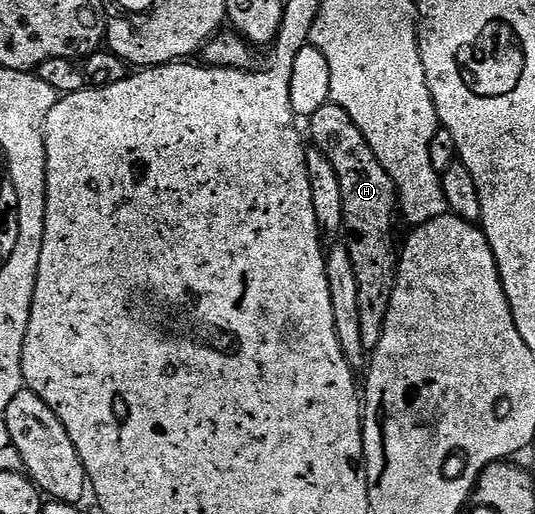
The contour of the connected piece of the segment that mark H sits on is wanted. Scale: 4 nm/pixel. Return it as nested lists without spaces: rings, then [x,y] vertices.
[[[329,101],[307,120],[306,131],[312,134],[311,146],[325,155],[334,167],[341,185],[343,230],[348,231],[346,246],[350,261],[354,261],[354,273],[358,273],[358,318],[362,320],[362,345],[371,349],[378,345],[382,329],[386,325],[386,313],[390,309],[392,290],[396,284],[398,243],[392,240],[392,218],[398,215],[396,186],[382,169],[374,149],[366,145],[366,137],[350,121],[350,113]]]

